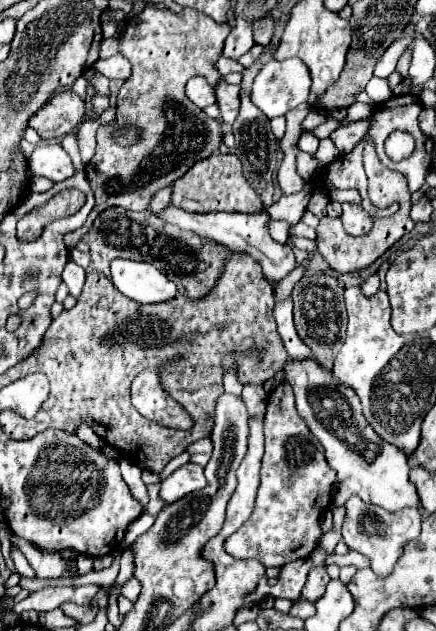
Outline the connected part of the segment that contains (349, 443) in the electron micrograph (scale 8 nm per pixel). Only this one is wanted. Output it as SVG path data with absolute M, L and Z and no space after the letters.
M287 362L285 380L295 392L297 412L311 428L313 436L323 444L329 466L337 472L333 506L343 506L347 498L359 496L365 504L377 504L387 512L403 508L419 508L419 494L409 480L409 462L399 448L385 444L361 414L357 394L331 378L317 362Z

